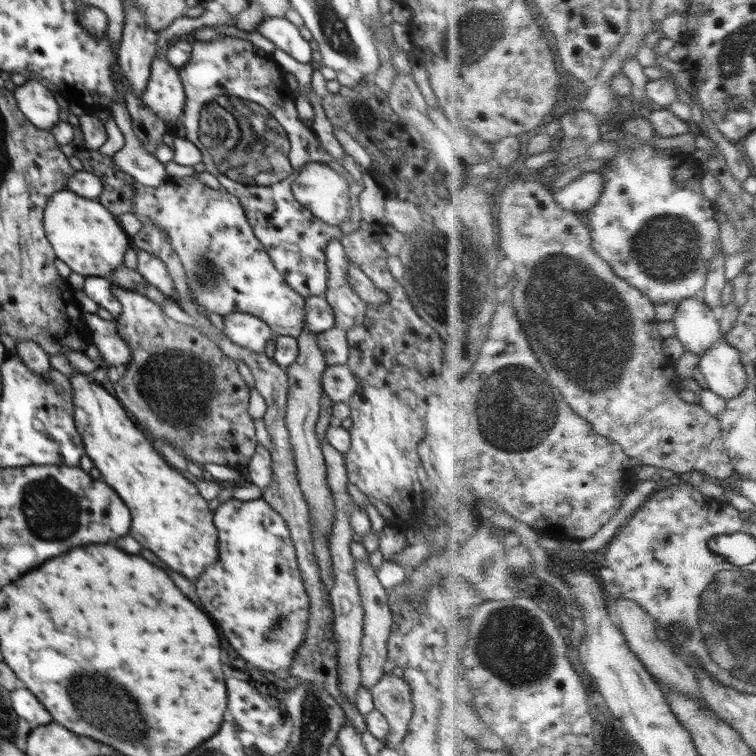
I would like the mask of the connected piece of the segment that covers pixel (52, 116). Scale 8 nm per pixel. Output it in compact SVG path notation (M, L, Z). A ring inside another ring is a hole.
M30 78L19 87L13 87L17 107L29 122L39 129L50 130L59 121L60 106L53 93L40 82Z

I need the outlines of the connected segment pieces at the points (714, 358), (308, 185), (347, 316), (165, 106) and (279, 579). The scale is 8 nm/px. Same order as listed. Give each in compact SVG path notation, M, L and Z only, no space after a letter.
M726 340L705 354L699 364L709 388L726 400L740 398L749 385L749 374L739 348Z
M309 162L292 183L291 192L296 202L330 226L342 226L350 218L352 208L347 180L325 163Z
M332 239L325 248L327 291L322 294L335 314L334 327L350 332L363 324L368 312L364 302L347 279L350 258L341 239Z
M167 50L156 52L155 58L151 62L151 75L141 99L156 116L164 120L171 129L177 131L183 114L183 106L185 105L185 92L179 77L178 68L174 68L168 62Z
M230 499L214 512L217 528L218 560L208 566L196 582L196 594L202 600L206 612L222 628L230 646L250 664L260 670L276 672L278 679L290 670L292 655L304 642L309 621L309 596L301 575L297 554L288 525L264 499L240 501Z

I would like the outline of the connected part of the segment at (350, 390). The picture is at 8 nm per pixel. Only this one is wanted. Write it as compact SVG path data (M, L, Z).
M335 364L324 369L321 386L334 403L348 403L359 386L355 373L347 364Z

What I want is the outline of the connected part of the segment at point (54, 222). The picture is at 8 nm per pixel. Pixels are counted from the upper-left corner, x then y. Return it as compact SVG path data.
M62 189L53 194L43 212L43 228L45 236L52 245L56 257L64 262L72 272L78 272L84 277L108 277L120 264L124 263L125 253L130 246L129 236L125 233L120 224L114 220L110 211L104 209L97 201L86 200L76 193Z

